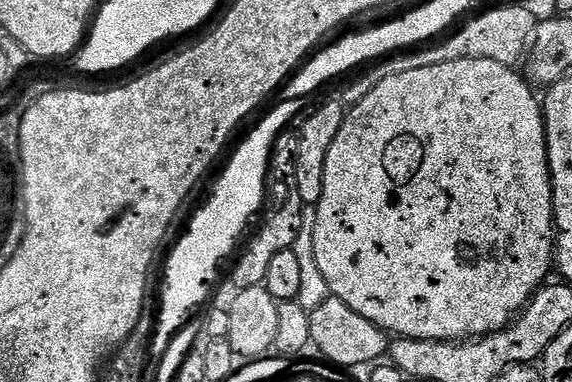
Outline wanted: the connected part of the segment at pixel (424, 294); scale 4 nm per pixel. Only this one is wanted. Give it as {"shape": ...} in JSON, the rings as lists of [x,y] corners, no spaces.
{"shape":[[[461,58],[460,60],[448,60],[444,64],[432,64],[428,68],[412,68],[412,72],[396,72],[396,76],[388,76],[388,80],[376,84],[376,88],[372,88],[372,92],[368,92],[368,96],[364,96],[364,100],[349,107],[340,132],[336,132],[336,140],[332,140],[332,148],[328,148],[328,160],[324,160],[324,192],[313,211],[315,214],[312,233],[316,268],[320,268],[320,276],[324,276],[333,297],[344,300],[344,304],[348,304],[348,308],[352,308],[352,312],[360,312],[360,316],[364,316],[364,320],[372,320],[372,324],[376,324],[380,329],[386,331],[387,335],[436,342],[457,342],[495,334],[497,330],[503,330],[505,326],[514,321],[516,315],[524,309],[535,292],[549,279],[546,277],[549,276],[550,270],[552,274],[552,267],[556,262],[556,231],[554,228],[554,185],[550,183],[550,161],[546,155],[546,123],[542,121],[542,102],[539,95],[537,98],[533,94],[535,91],[532,89],[531,83],[519,71],[518,75],[514,69],[513,65],[487,58]]]}

